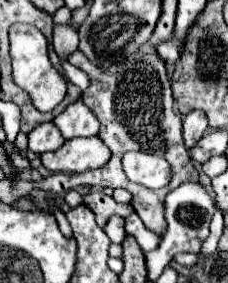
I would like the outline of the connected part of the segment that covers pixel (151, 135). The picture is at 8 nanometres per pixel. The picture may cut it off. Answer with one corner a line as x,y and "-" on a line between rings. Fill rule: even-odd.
150,43
142,45
140,51
144,53
144,65
140,65
142,61
138,59
138,53
134,53
134,55
130,55
130,59
126,59
126,63
122,63
118,67
110,67
106,71
90,65
90,61
80,51
70,55
70,63
74,67
82,69
90,77
90,87
84,91
84,103
98,117
98,121
100,121
98,137
110,147
112,159
104,167
94,169
94,171
86,171
84,175
52,173
50,177
40,179
40,181
20,181
20,185
18,185
20,195
28,195
36,189
46,191
46,193
54,191
58,195
64,195
76,185
98,185
98,187
112,187
112,189
124,187
132,194
132,207
140,215
140,219
144,221
146,229
158,233
158,237
162,237
166,233
164,197
172,189
180,187
186,181
198,183
200,175
198,175
198,169
190,163
188,149
184,147
182,123
180,123
180,117
174,113
174,107
172,107
172,87
170,87
170,79
166,75
164,63
156,55
154,47
150,47
-
126,151
148,151
152,155
164,157
172,167
170,185
152,190
132,183
122,169
122,155
-
153,192
158,193
153,195

